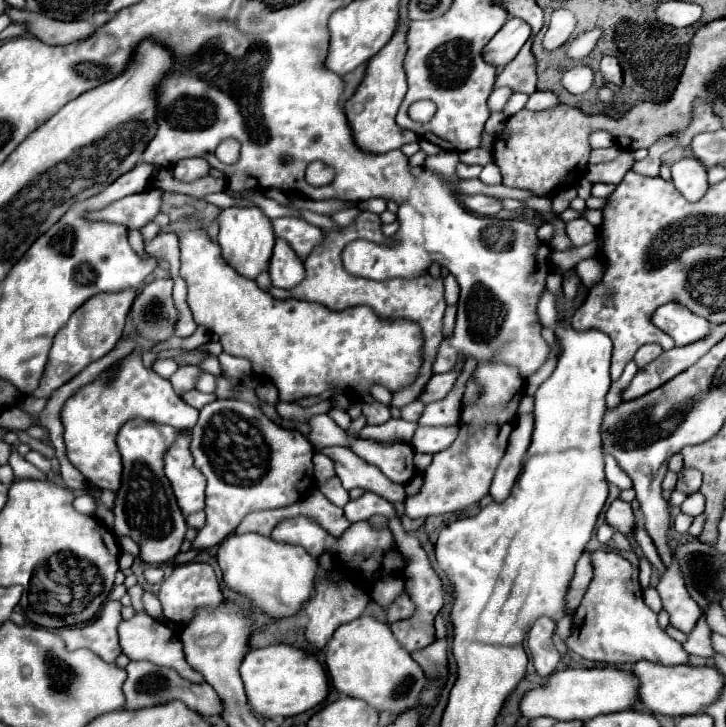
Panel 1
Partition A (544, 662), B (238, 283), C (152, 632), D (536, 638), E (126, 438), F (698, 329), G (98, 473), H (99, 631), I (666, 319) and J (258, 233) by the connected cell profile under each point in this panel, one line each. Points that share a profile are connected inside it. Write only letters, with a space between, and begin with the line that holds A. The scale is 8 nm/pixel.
A D
B
C
E
F I
G
H
J

